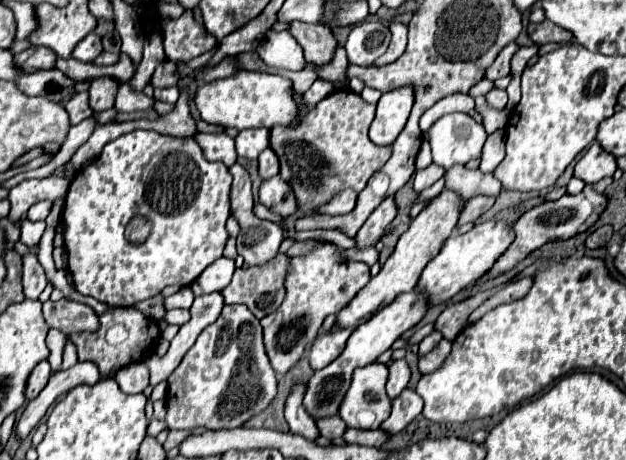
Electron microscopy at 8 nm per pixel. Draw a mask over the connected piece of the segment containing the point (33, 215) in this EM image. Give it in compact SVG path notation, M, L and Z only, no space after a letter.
M39 201L27 211L27 219L29 221L43 221L51 213L51 207L53 207L51 201Z

